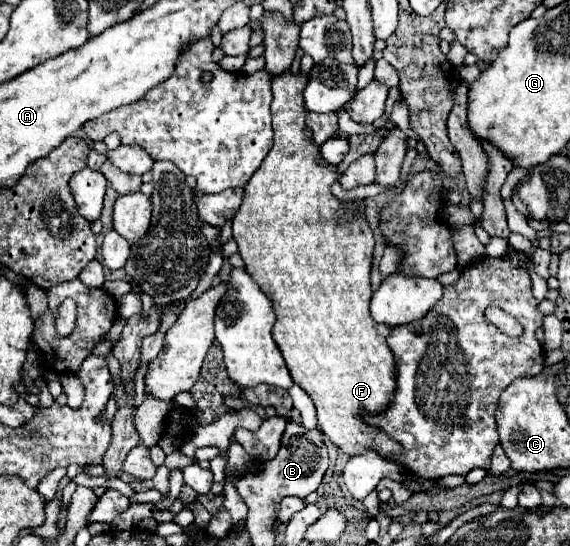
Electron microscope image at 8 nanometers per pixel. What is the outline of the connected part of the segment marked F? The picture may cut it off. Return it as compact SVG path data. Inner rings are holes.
M285 72L281 76L273 76L271 78L271 86L273 86L273 102L271 102L271 114L273 114L273 146L267 154L267 158L263 160L263 164L259 166L259 170L251 176L251 180L245 186L245 198L241 208L237 210L235 218L233 218L233 238L237 240L239 246L239 254L241 258L245 258L245 270L249 272L249 276L259 284L259 288L263 290L263 294L269 296L269 300L273 302L273 310L277 316L277 322L273 326L273 338L287 362L287 368L291 372L291 378L295 384L299 384L313 400L315 408L317 408L317 418L319 418L319 430L337 446L341 448L345 454L349 456L359 456L367 450L375 450L383 460L391 462L393 456L399 456L403 452L403 448L399 446L399 442L393 442L393 438L389 434L383 434L383 430L375 430L375 426L367 424L363 420L363 414L375 416L381 414L383 410L387 410L393 394L395 394L395 356L391 354L391 348L387 346L387 336L391 334L391 326L387 324L379 324L371 318L369 314L369 300L371 300L371 260L373 260L373 248L375 248L375 238L373 232L369 228L369 224L365 222L363 214L347 214L343 212L343 208L339 206L339 202L329 194L329 184L333 184L339 174L335 172L335 166L329 166L321 160L319 154L319 146L315 146L305 134L305 106L303 106L303 88L307 84L307 76L305 74L291 74Z

